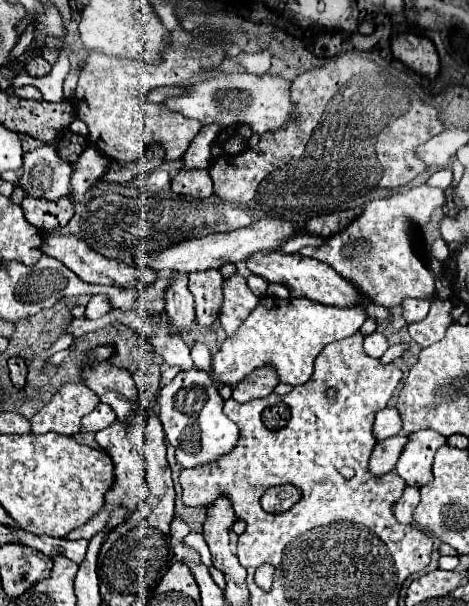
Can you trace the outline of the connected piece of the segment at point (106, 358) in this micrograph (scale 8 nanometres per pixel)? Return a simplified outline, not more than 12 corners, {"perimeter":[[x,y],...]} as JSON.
{"perimeter":[[113,345],[85,351],[81,383],[119,421],[139,409],[133,375],[111,365]]}

